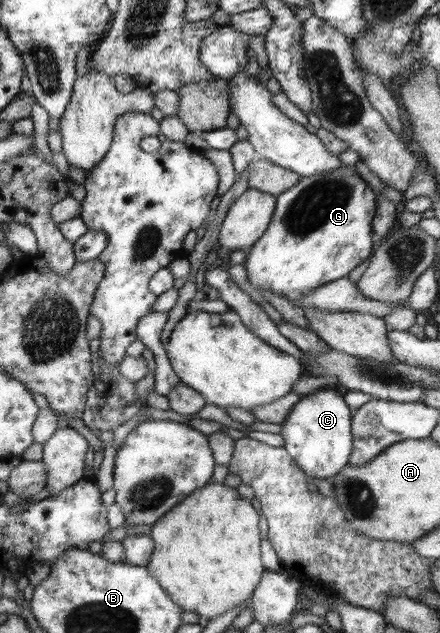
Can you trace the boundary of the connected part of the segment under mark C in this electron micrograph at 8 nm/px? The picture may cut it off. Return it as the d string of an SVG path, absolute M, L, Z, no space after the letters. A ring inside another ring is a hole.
M335 386L321 387L312 393L305 394L293 407L285 422L281 424L280 434L284 438L285 450L287 450L292 460L295 460L306 477L314 476L315 478L329 480L329 478L341 472L348 465L353 448L352 413L349 405L344 401L343 391L337 392Z

